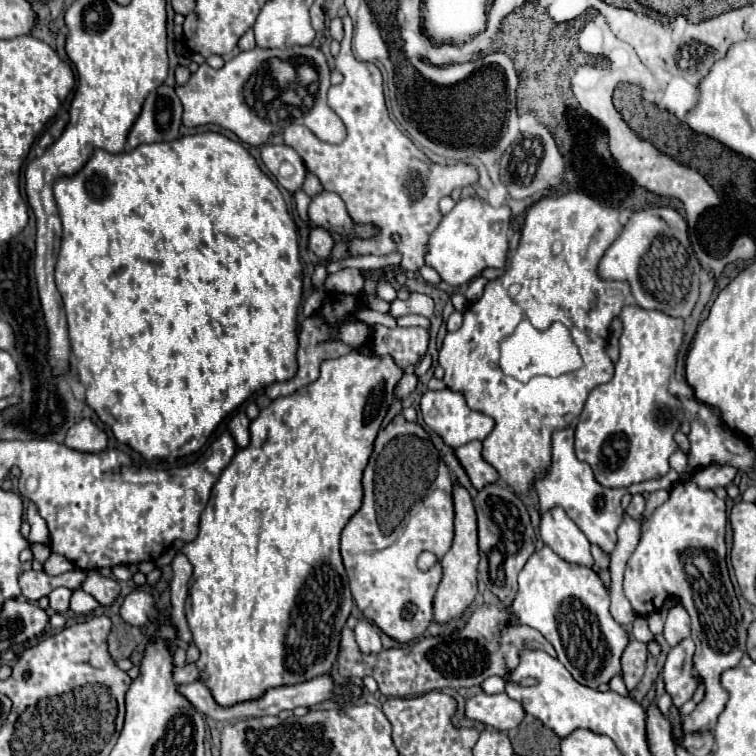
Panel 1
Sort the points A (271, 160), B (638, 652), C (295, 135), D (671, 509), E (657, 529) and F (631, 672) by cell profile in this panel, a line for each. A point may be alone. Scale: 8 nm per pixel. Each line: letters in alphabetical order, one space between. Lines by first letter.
A
B F
C
D E

